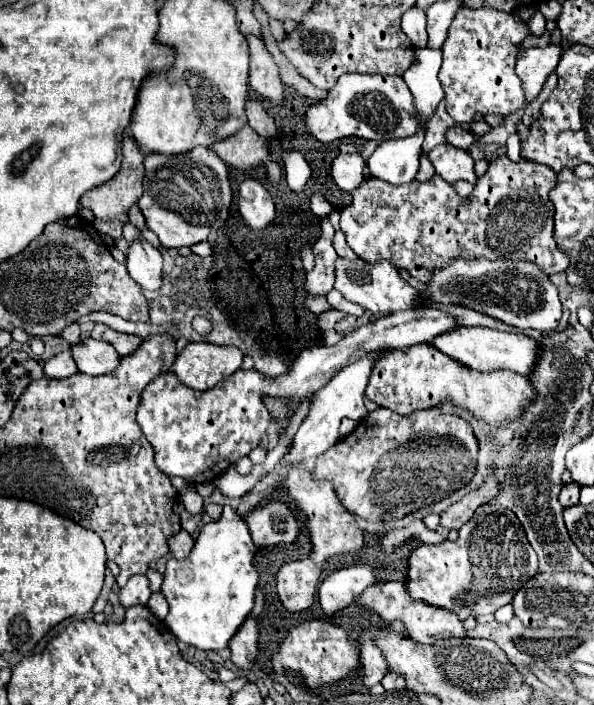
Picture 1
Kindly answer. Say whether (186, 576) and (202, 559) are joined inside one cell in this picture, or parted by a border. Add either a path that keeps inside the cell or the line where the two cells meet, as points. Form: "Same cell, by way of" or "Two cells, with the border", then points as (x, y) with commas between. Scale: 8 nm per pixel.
Same cell, by way of (191, 566)

